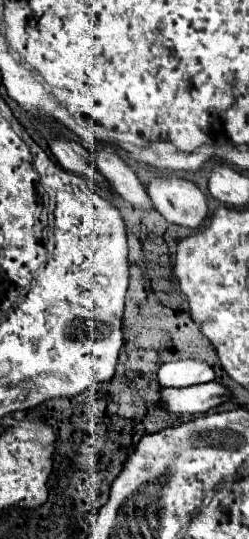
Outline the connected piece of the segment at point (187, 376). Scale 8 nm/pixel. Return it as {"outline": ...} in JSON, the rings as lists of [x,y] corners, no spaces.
{"outline":[[[197,358],[189,360],[177,360],[177,362],[167,362],[161,364],[159,368],[159,384],[161,386],[171,386],[171,388],[183,388],[183,386],[195,386],[203,382],[211,382],[217,378],[215,370]]]}

